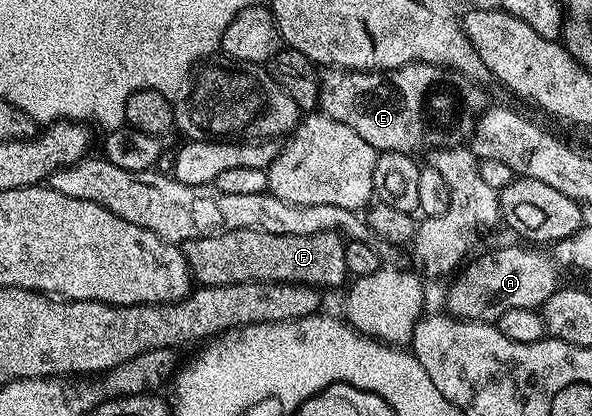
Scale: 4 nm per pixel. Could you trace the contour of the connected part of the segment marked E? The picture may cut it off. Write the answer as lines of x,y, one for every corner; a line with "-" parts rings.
405,64
389,72
326,68
318,81
318,108
321,115
356,130
379,153
418,154
422,147
463,147
488,107
486,92
483,85
438,64

